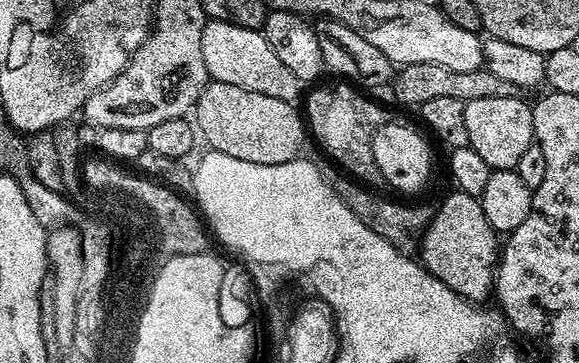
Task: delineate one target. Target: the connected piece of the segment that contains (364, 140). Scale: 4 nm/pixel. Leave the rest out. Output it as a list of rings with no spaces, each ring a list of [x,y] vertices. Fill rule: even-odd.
[[[343,80],[336,82],[336,86],[316,85],[316,90],[307,98],[305,122],[310,137],[319,141],[320,148],[344,170],[340,170],[344,175],[368,188],[375,188],[383,182],[383,177],[377,168],[377,160],[373,160],[373,136],[379,126],[389,121],[389,114],[373,99],[366,98],[362,89]]]

